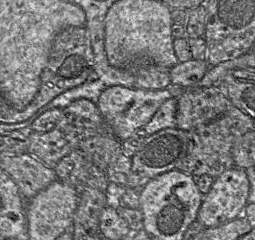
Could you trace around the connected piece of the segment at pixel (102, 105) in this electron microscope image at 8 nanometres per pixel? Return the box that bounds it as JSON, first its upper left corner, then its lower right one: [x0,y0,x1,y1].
[97,84,193,141]

